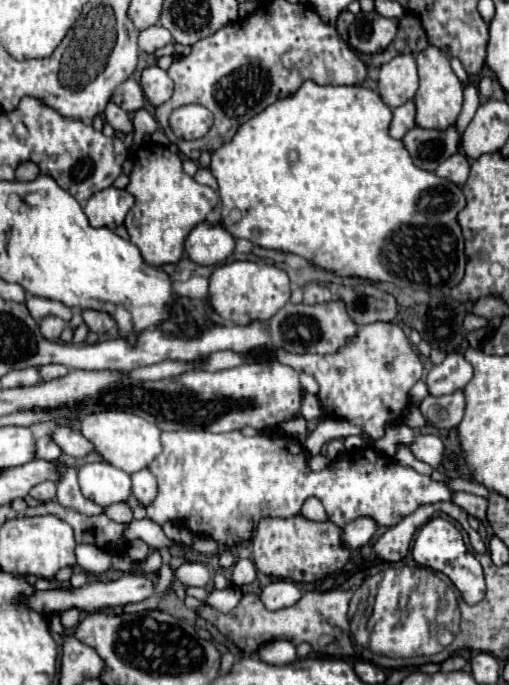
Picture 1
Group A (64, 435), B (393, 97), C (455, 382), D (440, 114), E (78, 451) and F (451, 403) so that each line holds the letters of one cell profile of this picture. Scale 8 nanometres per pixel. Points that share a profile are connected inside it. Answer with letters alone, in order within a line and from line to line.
A E
B
C
D
F

